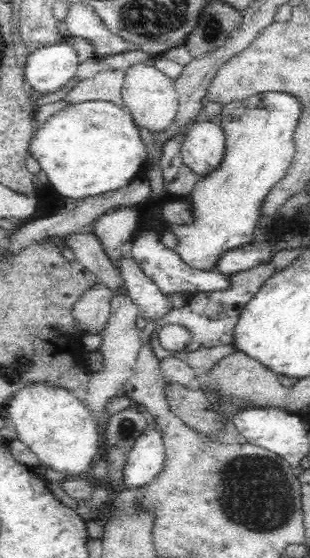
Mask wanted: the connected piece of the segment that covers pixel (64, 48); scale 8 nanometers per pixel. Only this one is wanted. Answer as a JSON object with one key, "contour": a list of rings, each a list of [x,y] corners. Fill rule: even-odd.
{"contour":[[[62,37],[54,45],[31,52],[24,64],[25,82],[29,90],[43,94],[54,92],[71,81],[79,67],[79,55],[73,45]]]}

